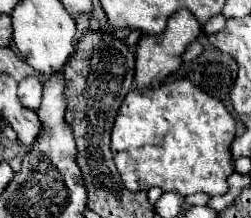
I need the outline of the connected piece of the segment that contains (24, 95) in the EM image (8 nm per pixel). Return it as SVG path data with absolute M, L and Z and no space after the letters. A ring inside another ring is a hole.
M28 77L18 83L18 99L24 107L38 111L40 101L42 101L42 85L36 77Z

